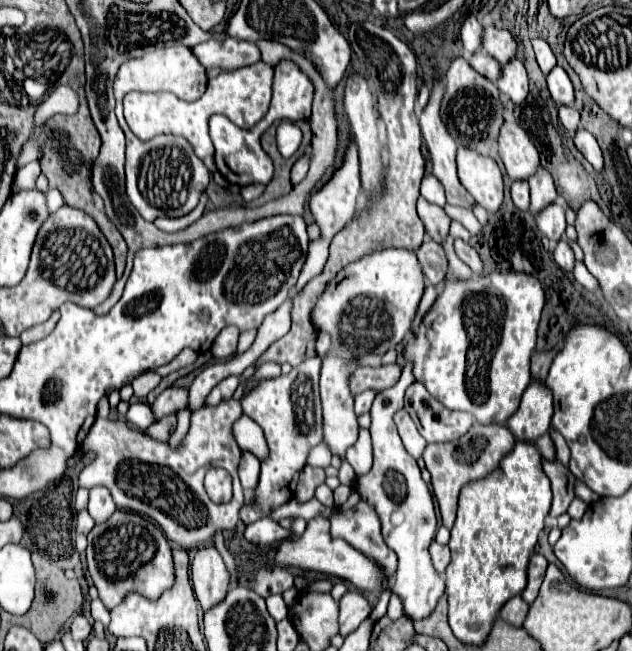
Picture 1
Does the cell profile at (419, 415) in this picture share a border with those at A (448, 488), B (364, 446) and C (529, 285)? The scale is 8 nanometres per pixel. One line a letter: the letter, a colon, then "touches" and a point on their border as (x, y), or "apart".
A: touches (456, 439)
B: apart
C: touches (442, 403)

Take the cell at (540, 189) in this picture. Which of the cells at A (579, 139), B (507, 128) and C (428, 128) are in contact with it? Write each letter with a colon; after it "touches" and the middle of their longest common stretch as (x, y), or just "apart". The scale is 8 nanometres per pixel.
A: apart
B: touches (533, 172)
C: apart

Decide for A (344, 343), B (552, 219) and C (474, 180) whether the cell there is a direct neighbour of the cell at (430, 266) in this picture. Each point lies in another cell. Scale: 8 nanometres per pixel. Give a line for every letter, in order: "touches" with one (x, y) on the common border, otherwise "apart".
A: touches (420, 266)
B: apart
C: apart

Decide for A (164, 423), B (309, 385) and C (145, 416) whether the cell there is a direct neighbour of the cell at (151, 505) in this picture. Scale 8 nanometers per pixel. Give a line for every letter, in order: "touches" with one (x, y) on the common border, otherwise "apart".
A: touches (154, 437)
B: touches (240, 509)
C: touches (132, 425)

